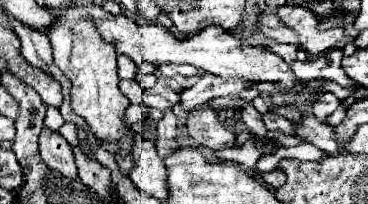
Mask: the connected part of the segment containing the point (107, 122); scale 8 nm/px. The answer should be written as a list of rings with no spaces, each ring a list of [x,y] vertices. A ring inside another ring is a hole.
[[[58,20],[50,32],[50,42],[54,50],[56,66],[70,78],[72,82],[72,110],[82,116],[90,132],[98,140],[120,140],[122,152],[116,154],[118,166],[124,174],[132,168],[130,148],[132,148],[132,128],[122,122],[124,110],[128,108],[128,98],[118,90],[118,70],[116,70],[116,52],[114,46],[102,42],[92,22],[62,22]]]

